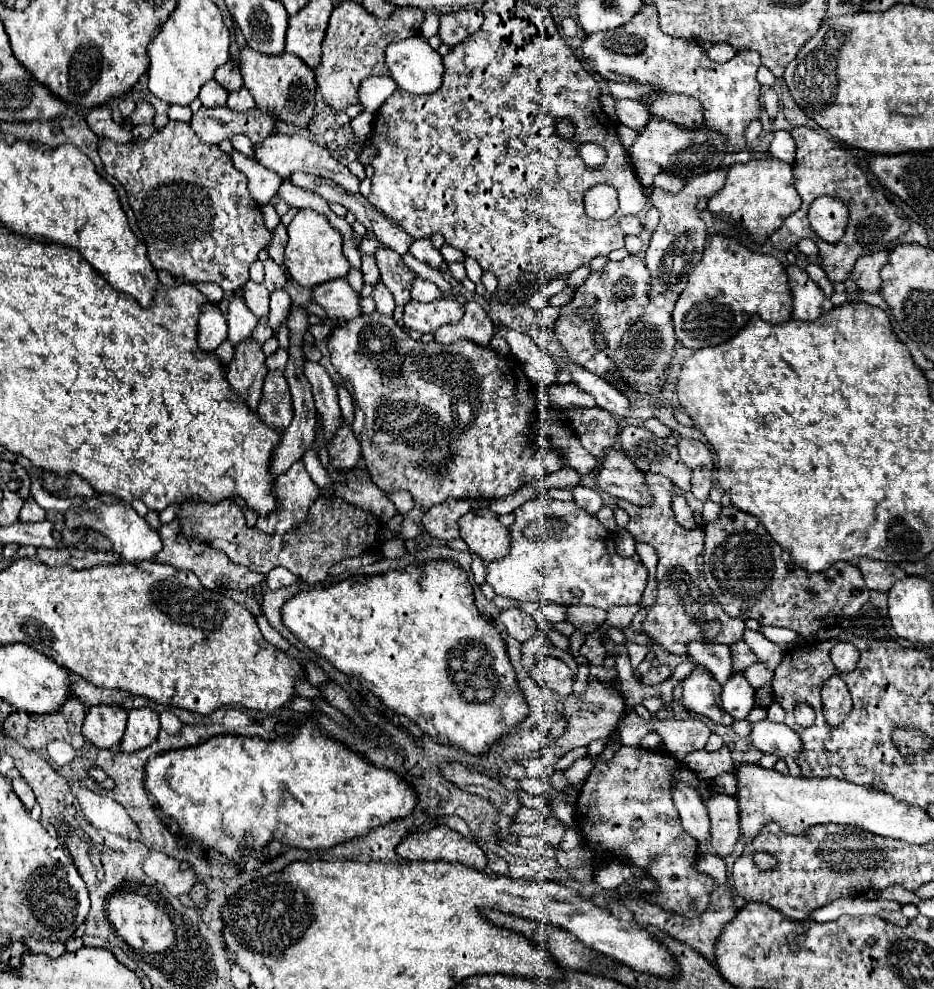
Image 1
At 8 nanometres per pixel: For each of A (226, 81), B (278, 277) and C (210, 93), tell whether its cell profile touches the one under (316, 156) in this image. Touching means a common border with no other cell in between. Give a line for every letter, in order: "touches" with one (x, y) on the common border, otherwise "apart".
A: apart
B: apart
C: apart

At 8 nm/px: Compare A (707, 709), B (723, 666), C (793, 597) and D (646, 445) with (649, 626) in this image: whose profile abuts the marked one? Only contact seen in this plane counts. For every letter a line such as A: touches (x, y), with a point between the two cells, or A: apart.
A: apart
B: touches (703, 641)
C: touches (710, 588)
D: touches (663, 476)

